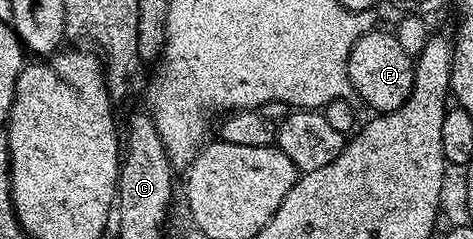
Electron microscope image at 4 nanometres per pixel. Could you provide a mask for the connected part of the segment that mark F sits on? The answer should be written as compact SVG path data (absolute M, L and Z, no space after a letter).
M389 29L369 30L364 36L360 36L360 40L356 40L356 44L348 56L350 89L355 95L359 94L374 109L374 112L387 114L400 108L404 104L404 100L408 100L414 83L414 64L415 59L408 52L404 52L404 48L400 48L400 40L396 40L396 36Z

